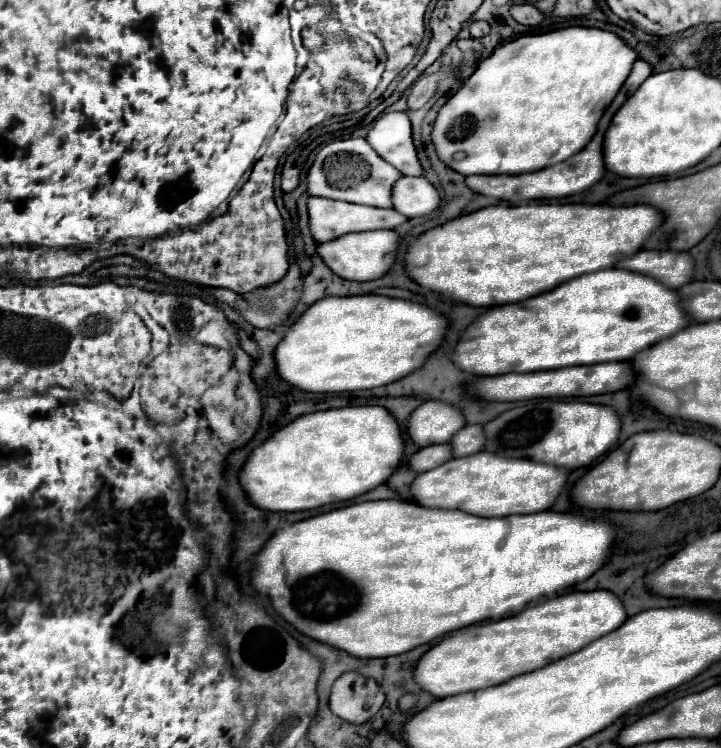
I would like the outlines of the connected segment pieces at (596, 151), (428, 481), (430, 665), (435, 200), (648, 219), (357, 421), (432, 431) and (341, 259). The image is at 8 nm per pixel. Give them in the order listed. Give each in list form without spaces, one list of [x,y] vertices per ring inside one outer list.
[[[612,102],[612,106],[604,112],[604,118],[598,124],[598,134],[594,134],[592,142],[588,142],[588,146],[584,150],[580,150],[580,154],[574,154],[572,158],[538,170],[538,172],[528,172],[528,174],[518,174],[518,176],[468,176],[466,178],[466,186],[478,194],[484,196],[494,196],[498,200],[506,200],[506,202],[514,202],[514,200],[542,200],[542,198],[562,198],[562,196],[570,196],[576,192],[584,192],[590,186],[594,186],[596,182],[602,180],[606,166],[604,166],[604,154],[602,154],[602,144],[604,144],[604,134],[608,130],[608,124],[612,120],[612,116],[618,112],[618,102]]]
[[[476,452],[422,472],[412,484],[412,494],[418,504],[428,508],[452,508],[474,516],[508,516],[548,510],[566,482],[566,468],[534,462],[530,458],[504,458],[490,452]]]
[[[608,590],[568,592],[538,606],[528,606],[516,616],[458,630],[418,660],[414,680],[438,698],[498,686],[516,674],[534,672],[582,650],[590,642],[618,630],[626,618],[624,604]]]
[[[402,176],[392,190],[394,210],[400,210],[406,218],[428,216],[440,206],[438,190],[426,178],[408,178]]]
[[[526,204],[526,206],[488,206],[482,210],[476,210],[472,214],[460,216],[456,220],[450,220],[438,228],[432,228],[428,232],[424,232],[420,238],[416,238],[408,250],[406,256],[406,270],[410,274],[410,278],[414,282],[418,282],[420,286],[426,286],[434,292],[446,294],[452,300],[470,304],[470,306],[500,306],[500,304],[512,304],[512,302],[522,302],[528,298],[534,298],[538,294],[544,294],[548,290],[554,290],[556,286],[560,286],[566,280],[578,278],[582,274],[588,272],[598,272],[610,266],[616,266],[620,260],[626,260],[630,256],[634,256],[636,252],[642,250],[644,242],[664,224],[664,214],[648,204],[636,204],[636,206],[608,206],[608,204]]]
[[[356,406],[296,418],[256,448],[240,484],[262,510],[298,512],[358,498],[384,484],[402,464],[404,440],[396,418],[382,406]]]
[[[428,400],[412,412],[408,430],[418,446],[450,442],[456,432],[466,426],[464,414],[452,404],[440,400]]]
[[[372,230],[372,232],[364,232],[362,236],[346,234],[344,238],[336,238],[336,242],[318,244],[318,250],[324,262],[328,264],[328,268],[336,270],[336,274],[340,274],[342,278],[356,282],[370,282],[386,276],[386,272],[394,266],[398,242],[400,242],[400,234],[394,230]]]

